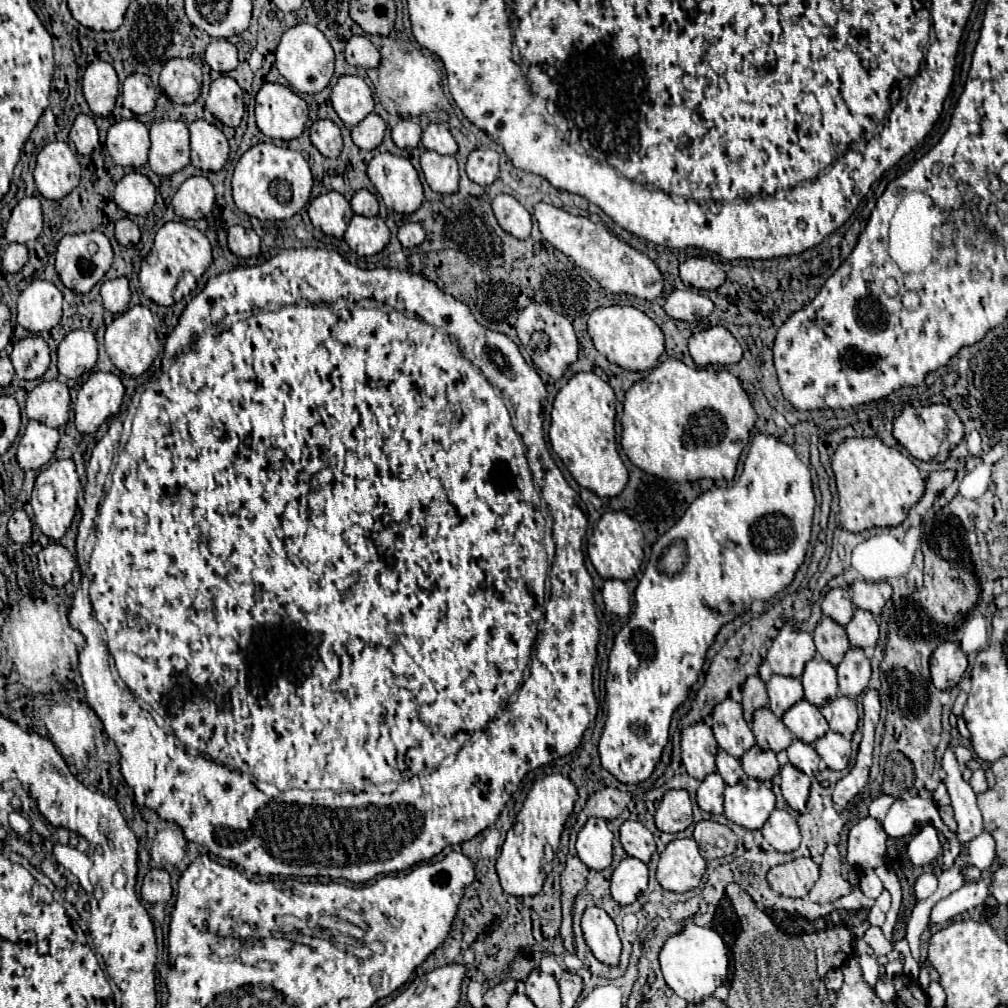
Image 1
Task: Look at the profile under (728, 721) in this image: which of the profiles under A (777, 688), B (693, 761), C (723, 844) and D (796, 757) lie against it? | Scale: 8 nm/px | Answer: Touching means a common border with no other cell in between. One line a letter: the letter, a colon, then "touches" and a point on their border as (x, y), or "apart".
A: apart
B: touches (715, 738)
C: apart
D: apart

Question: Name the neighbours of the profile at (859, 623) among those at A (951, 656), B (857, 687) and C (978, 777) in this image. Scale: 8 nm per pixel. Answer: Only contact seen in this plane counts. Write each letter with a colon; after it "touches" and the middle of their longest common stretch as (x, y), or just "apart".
A: apart
B: touches (857, 646)
C: apart

